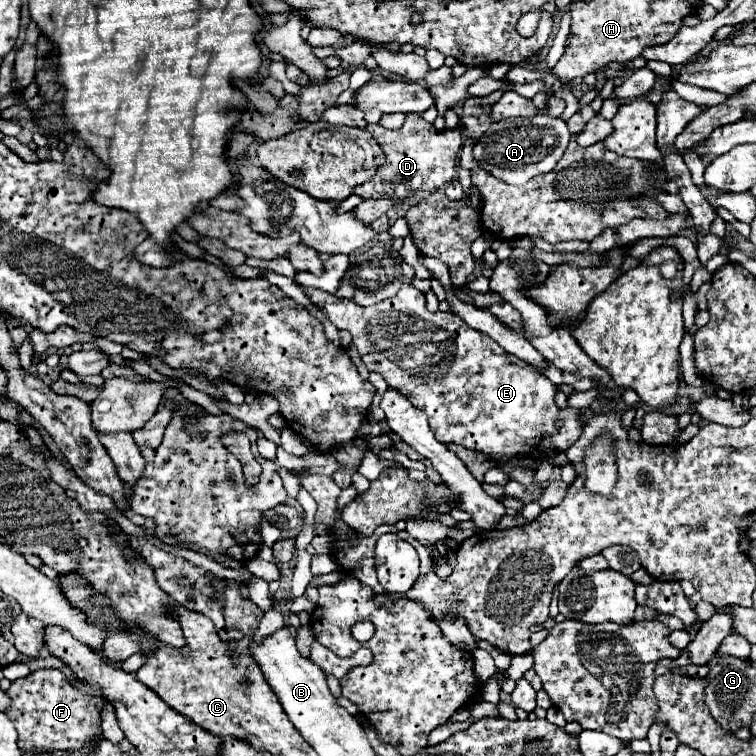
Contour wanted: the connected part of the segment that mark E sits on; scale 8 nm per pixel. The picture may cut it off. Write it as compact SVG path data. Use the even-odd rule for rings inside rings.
M403 284L393 298L381 300L367 308L357 306L349 300L341 300L317 288L305 288L303 292L307 294L309 302L317 306L339 330L347 330L353 336L353 344L357 346L365 366L371 372L383 374L391 388L397 388L413 402L413 406L421 408L427 414L429 426L439 442L461 444L487 456L525 454L541 458L553 450L565 452L581 436L581 412L575 408L557 408L555 388L547 376L537 370L513 364L507 352L501 350L499 344L495 344L495 340L467 326L453 312L429 312L425 308L425 294L415 286ZM557 418L563 418L565 422L561 428L555 428Z

